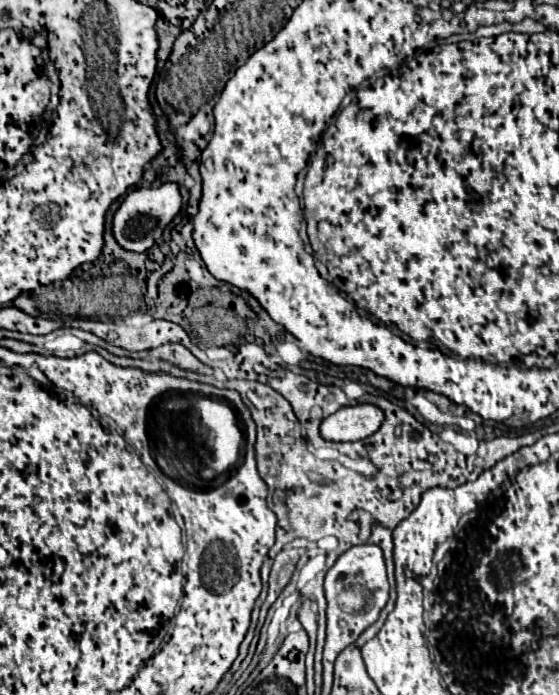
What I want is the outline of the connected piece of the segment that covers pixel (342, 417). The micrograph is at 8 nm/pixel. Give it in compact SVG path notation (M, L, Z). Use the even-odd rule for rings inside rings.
M374 404L344 406L322 422L320 434L332 442L356 442L374 434L382 422L384 412Z

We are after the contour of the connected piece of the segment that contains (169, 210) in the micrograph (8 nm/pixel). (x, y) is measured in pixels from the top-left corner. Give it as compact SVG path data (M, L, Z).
M164 182L158 188L136 188L124 196L118 212L114 214L114 238L118 244L132 252L146 252L162 236L164 228L180 214L182 196L176 182Z

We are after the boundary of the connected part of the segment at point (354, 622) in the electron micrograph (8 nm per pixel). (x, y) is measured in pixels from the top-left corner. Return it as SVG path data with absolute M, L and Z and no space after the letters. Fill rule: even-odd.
M378 544L352 546L328 570L324 590L326 590L326 600L328 600L328 610L326 610L328 636L326 636L322 662L324 662L326 678L332 678L332 668L334 668L338 654L346 646L354 644L358 640L358 636L378 620L380 610L388 602L390 584L388 584L388 576L386 576L386 562L384 562L382 548ZM358 602L360 602L360 606L358 606Z

